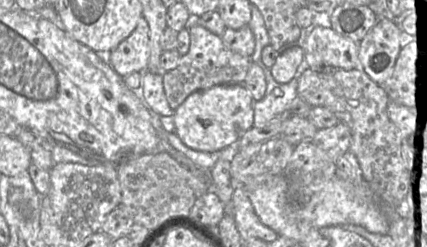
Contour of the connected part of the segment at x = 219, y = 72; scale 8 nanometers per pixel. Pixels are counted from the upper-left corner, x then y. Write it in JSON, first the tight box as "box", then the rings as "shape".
{"box":[162,22,251,110],"shape":[[[192,22],[186,29],[190,35],[188,52],[181,55],[176,68],[162,74],[164,92],[173,110],[177,109],[194,92],[217,85],[243,84],[251,64],[249,57],[233,52],[226,47],[220,36],[201,25]]]}

